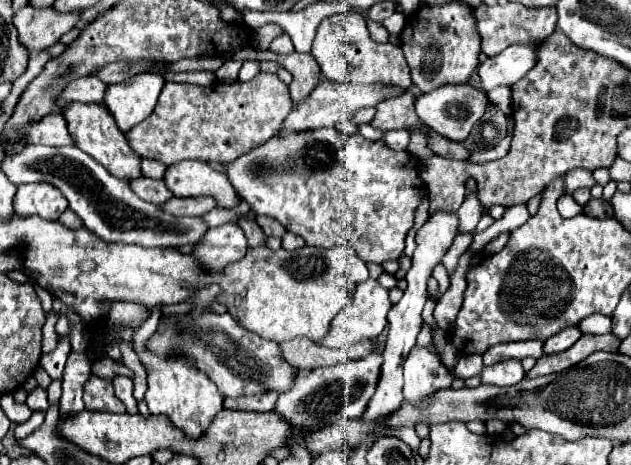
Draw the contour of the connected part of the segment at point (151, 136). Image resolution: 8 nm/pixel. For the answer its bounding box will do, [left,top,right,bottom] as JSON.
[125,72,291,165]

